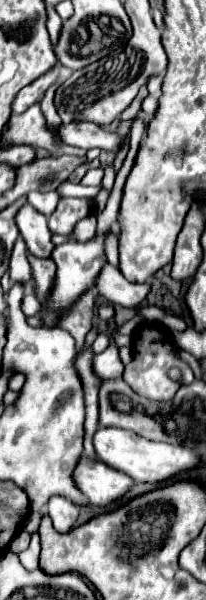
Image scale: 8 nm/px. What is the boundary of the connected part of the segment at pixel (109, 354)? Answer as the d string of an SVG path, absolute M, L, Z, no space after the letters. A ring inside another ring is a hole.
M110 344L102 354L96 354L92 358L92 372L98 378L120 378L124 370L124 364L118 358L118 346Z

